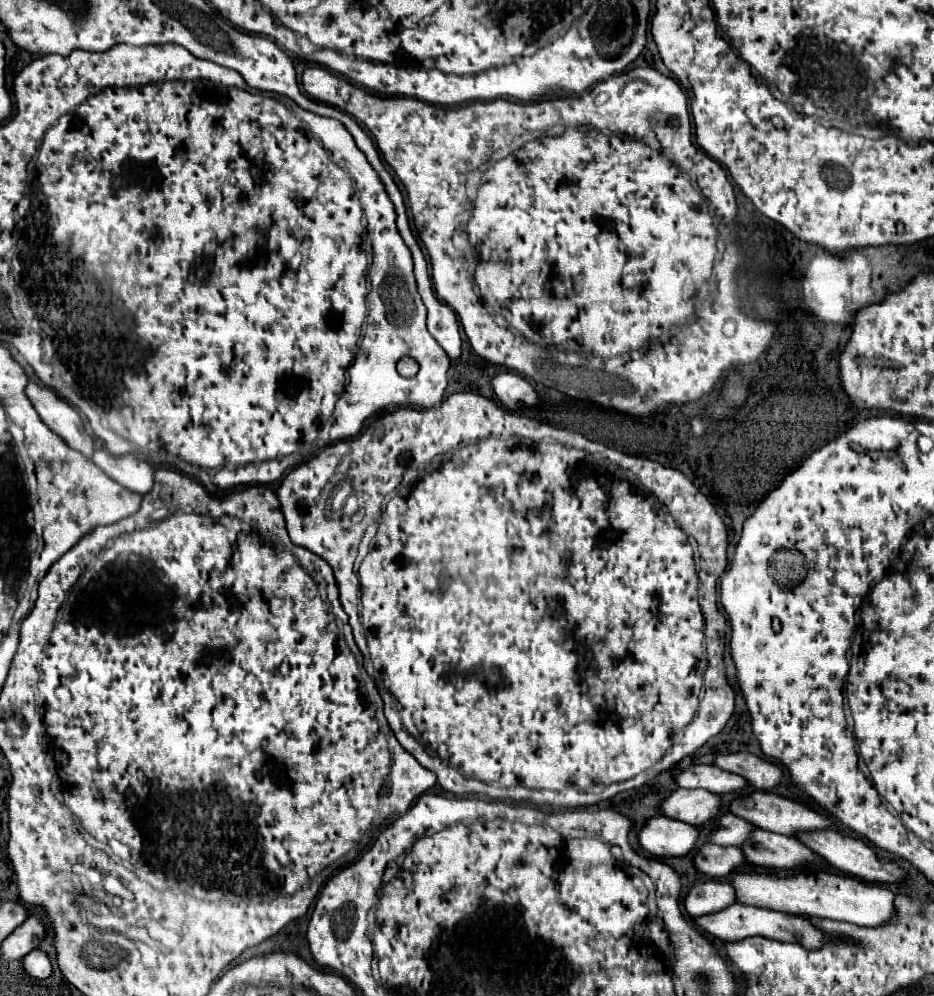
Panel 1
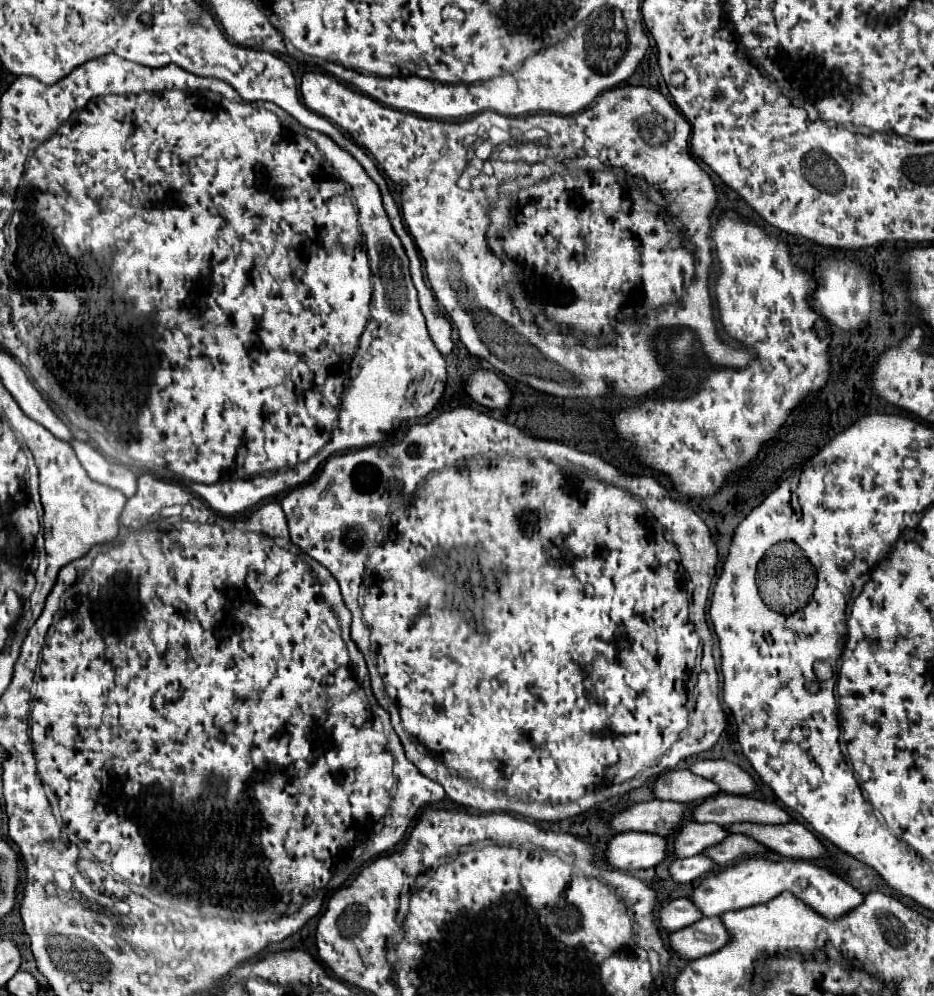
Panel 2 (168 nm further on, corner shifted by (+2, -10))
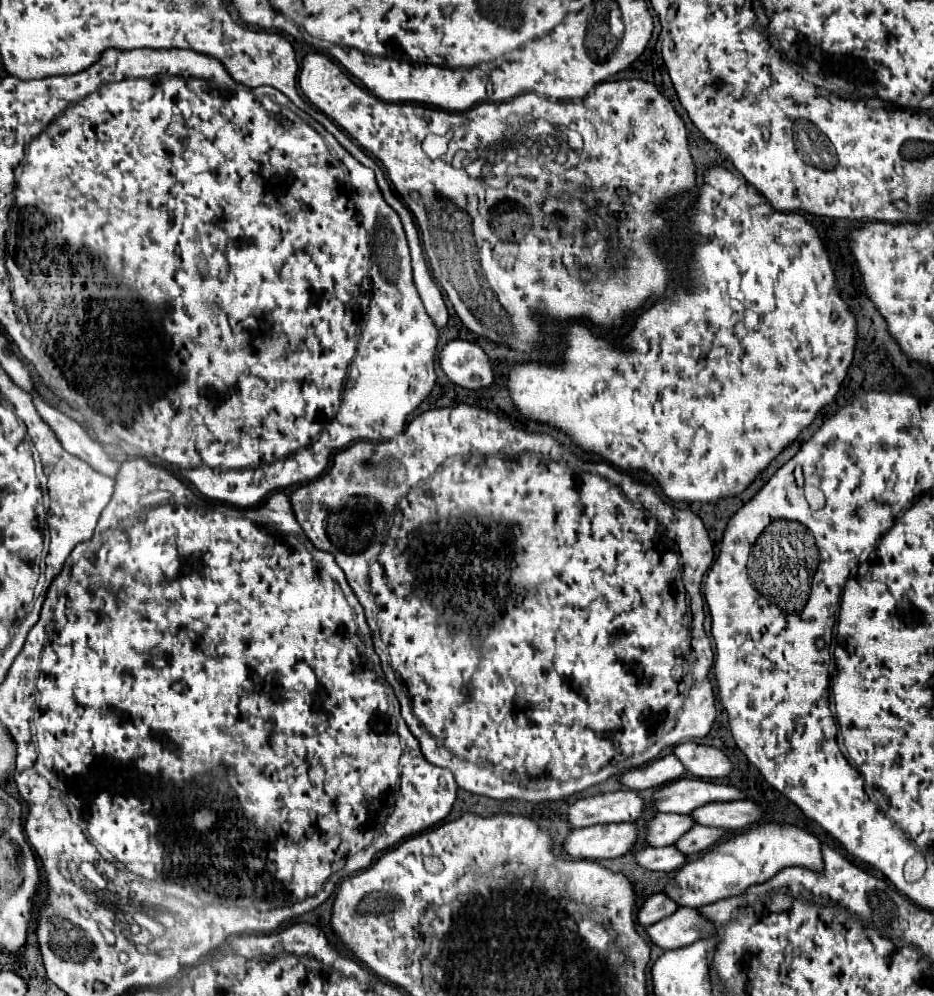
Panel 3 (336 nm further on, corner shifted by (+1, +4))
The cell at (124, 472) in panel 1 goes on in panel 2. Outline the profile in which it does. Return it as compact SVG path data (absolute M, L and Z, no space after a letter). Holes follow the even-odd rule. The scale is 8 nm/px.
M72 439L70 445L72 445L72 449L74 449L74 453L76 453L78 461L80 461L80 465L86 469L86 473L94 481L98 481L102 485L108 485L112 489L118 489L126 497L132 497L136 493L136 475L128 467L108 461L100 451L96 451L86 441Z

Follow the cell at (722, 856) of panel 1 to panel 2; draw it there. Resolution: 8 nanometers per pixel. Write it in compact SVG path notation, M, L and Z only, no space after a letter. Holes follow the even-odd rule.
M696 855L696 857L690 857L690 859L674 859L668 867L670 877L676 883L692 883L696 879L706 877L714 869L716 869L716 865L704 855Z

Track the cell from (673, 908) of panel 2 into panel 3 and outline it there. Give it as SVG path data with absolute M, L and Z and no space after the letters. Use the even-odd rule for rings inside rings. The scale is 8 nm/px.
M655 893L655 895L651 895L651 897L645 901L645 905L641 907L641 911L639 911L639 915L637 915L637 921L639 921L641 925L649 927L649 925L653 925L653 923L657 923L657 921L669 917L669 915L675 913L677 909L679 909L677 903L675 903L673 899L669 899L665 893Z

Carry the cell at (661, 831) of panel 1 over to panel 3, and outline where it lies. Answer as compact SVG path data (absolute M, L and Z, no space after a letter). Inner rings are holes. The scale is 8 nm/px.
M637 823L591 825L571 831L565 841L565 853L573 859L613 859L629 853L639 841Z

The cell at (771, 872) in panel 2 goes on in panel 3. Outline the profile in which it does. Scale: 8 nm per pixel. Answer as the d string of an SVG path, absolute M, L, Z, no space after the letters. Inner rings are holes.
M759 823L749 831L735 835L729 841L721 841L713 849L705 851L701 857L687 861L675 875L675 879L665 887L665 893L677 901L681 907L699 909L711 901L725 897L735 897L745 893L751 885L769 881L785 867L805 867L809 871L821 873L823 853L821 843L811 833L781 823Z

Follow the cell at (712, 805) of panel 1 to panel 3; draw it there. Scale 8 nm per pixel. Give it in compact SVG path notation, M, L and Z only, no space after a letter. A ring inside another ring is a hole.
M631 789L615 793L583 797L569 807L569 823L573 827L591 827L599 823L623 823L643 817L645 801Z

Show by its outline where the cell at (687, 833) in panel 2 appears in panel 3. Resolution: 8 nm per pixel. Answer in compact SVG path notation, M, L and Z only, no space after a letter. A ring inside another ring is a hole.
M659 813L655 819L649 821L645 839L649 841L651 847L675 845L693 825L695 825L695 821L691 815Z

